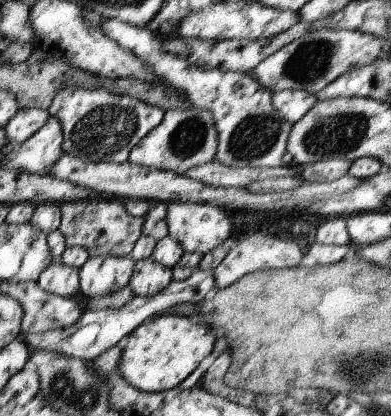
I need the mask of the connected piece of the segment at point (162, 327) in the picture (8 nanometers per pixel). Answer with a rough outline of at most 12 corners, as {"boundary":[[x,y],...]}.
{"boundary":[[196,318],[144,320],[121,349],[138,391],[175,388],[217,335]]}

